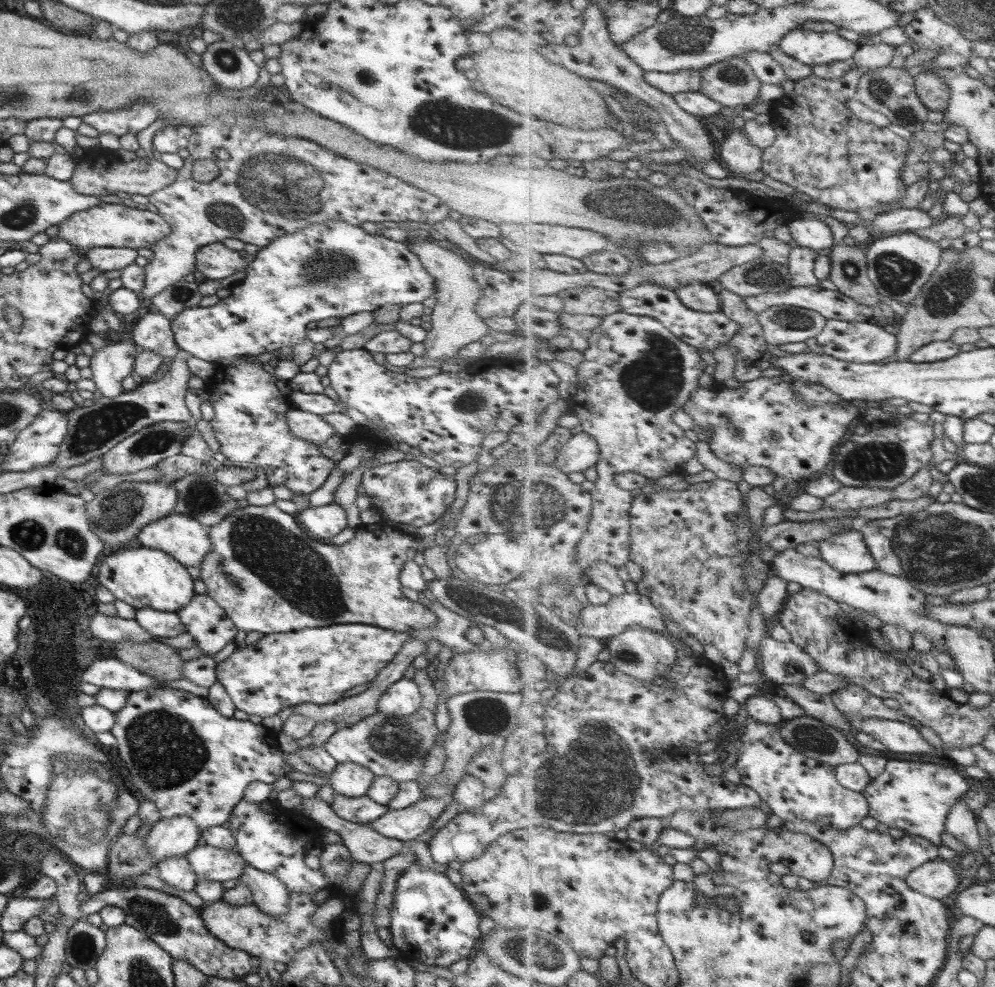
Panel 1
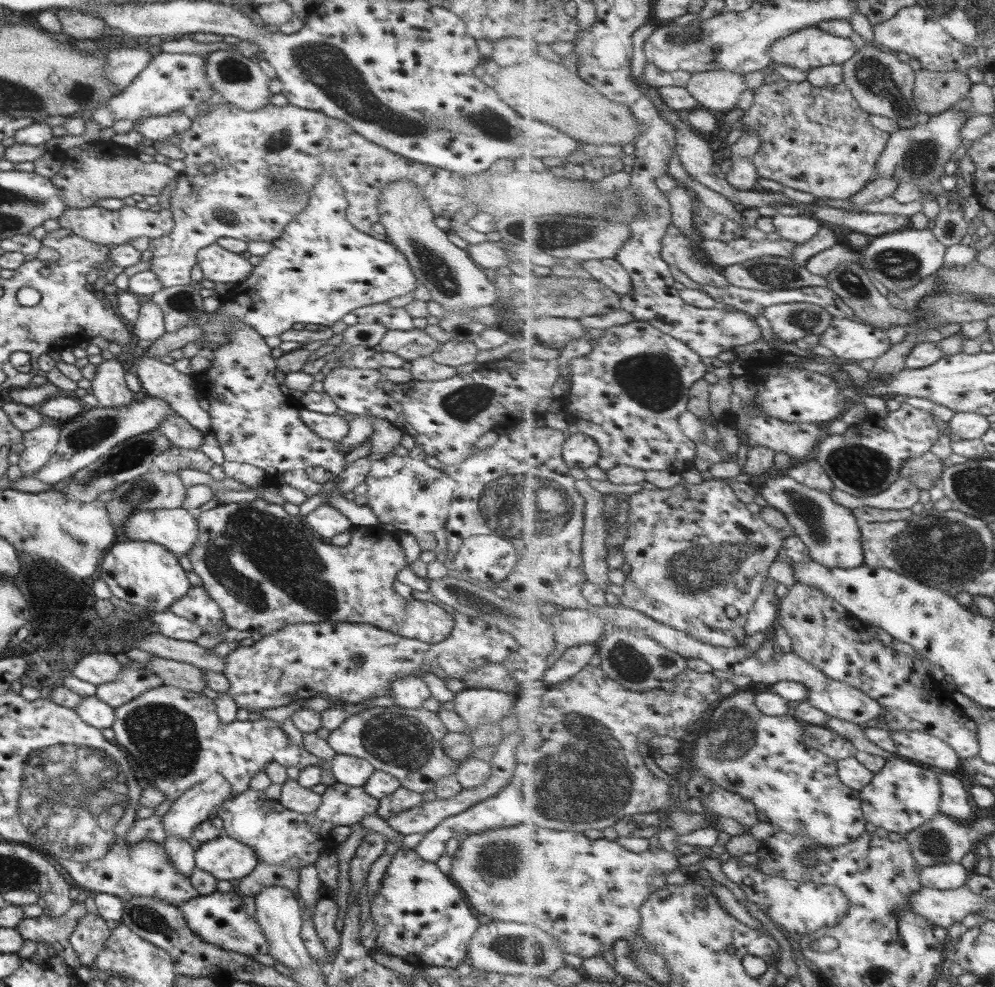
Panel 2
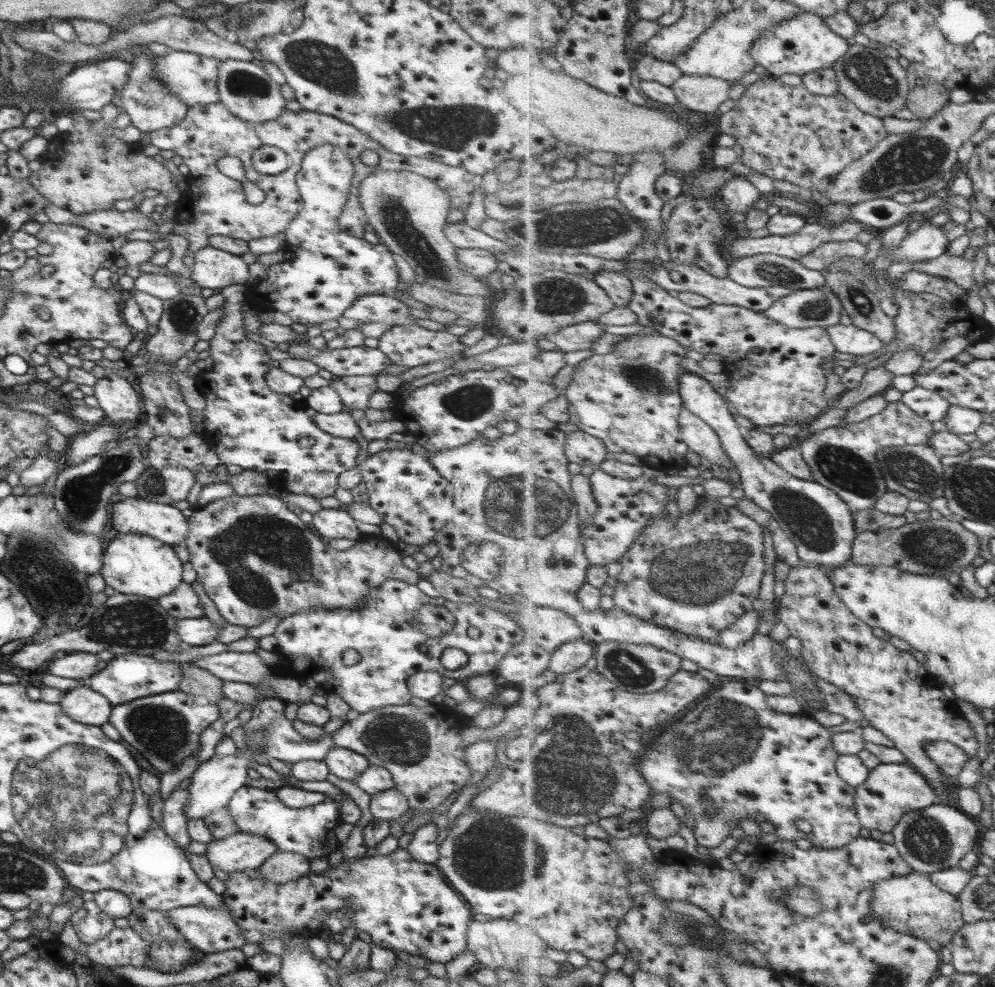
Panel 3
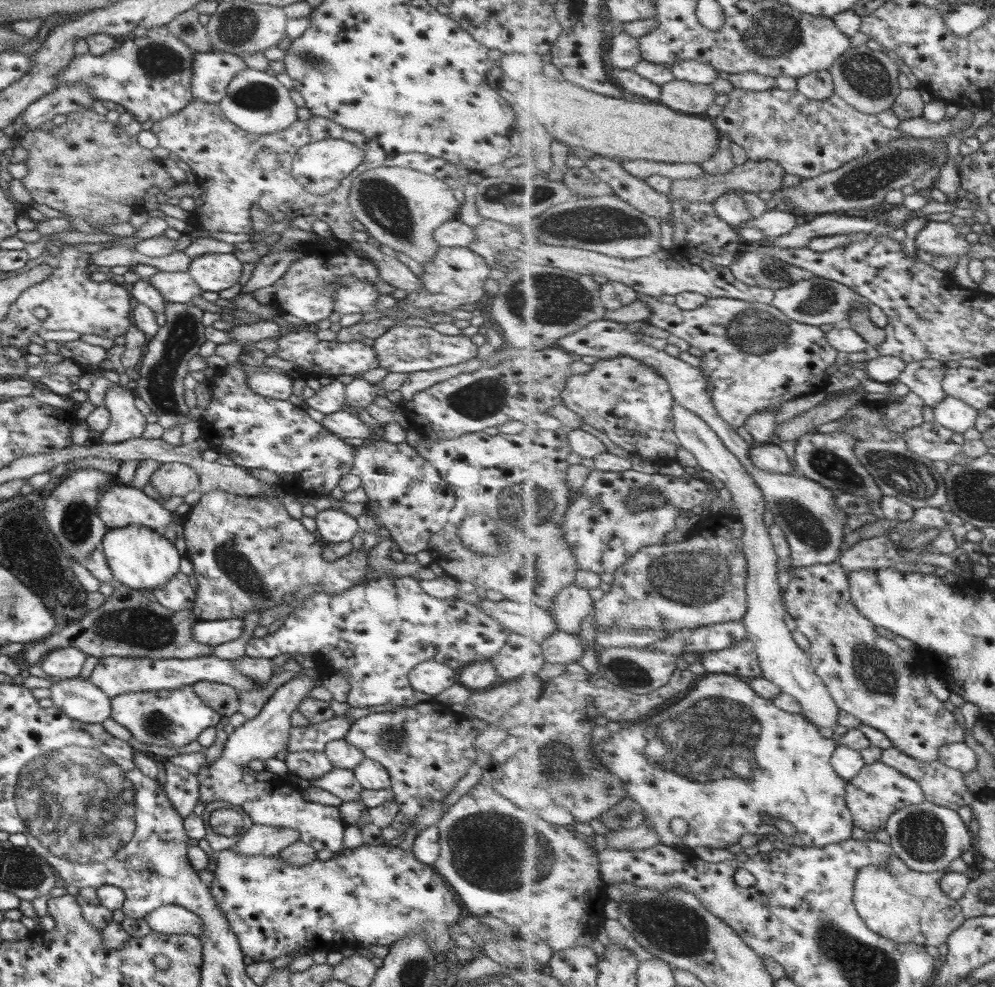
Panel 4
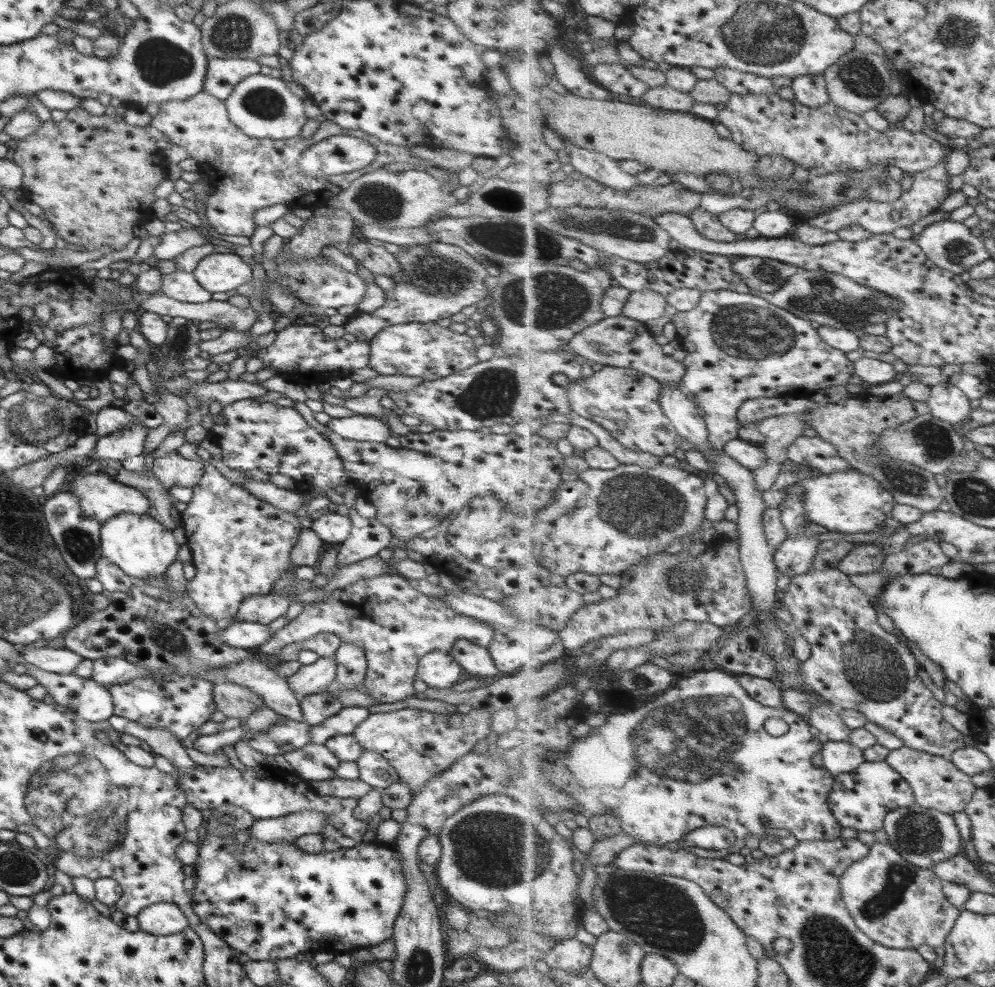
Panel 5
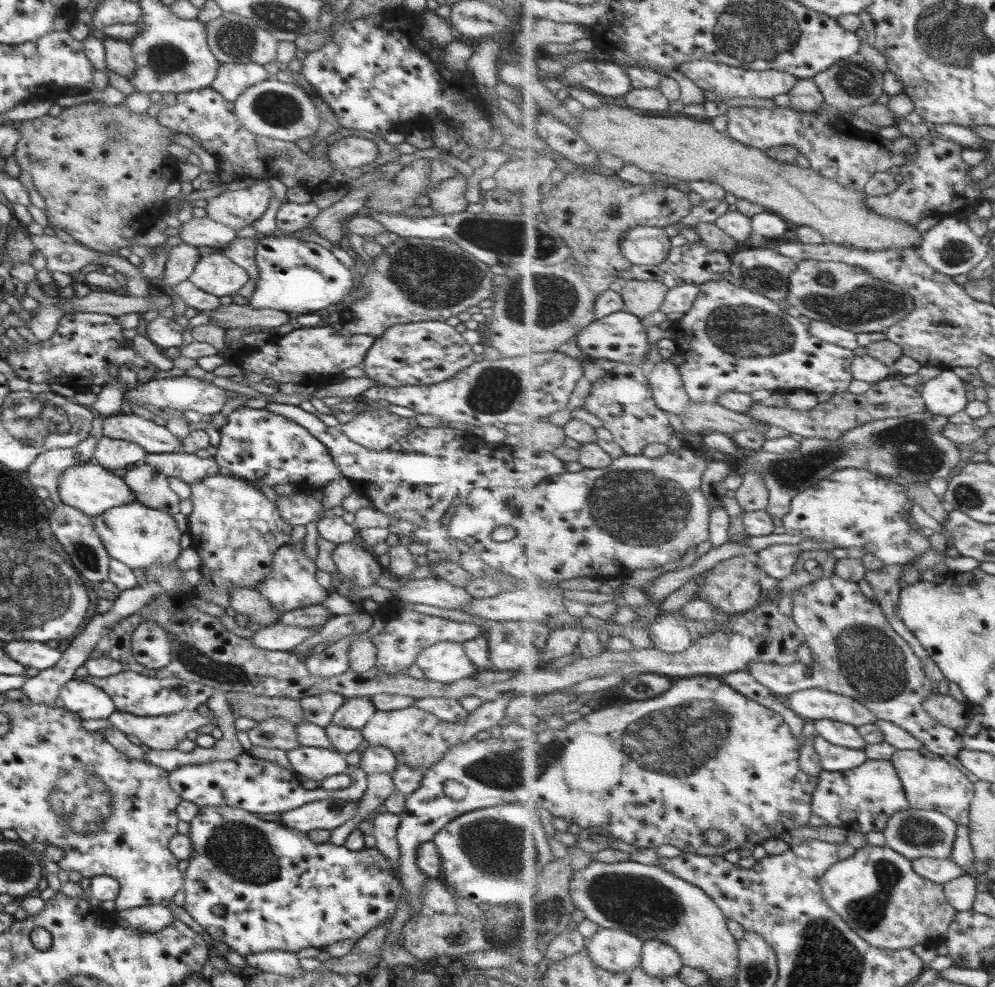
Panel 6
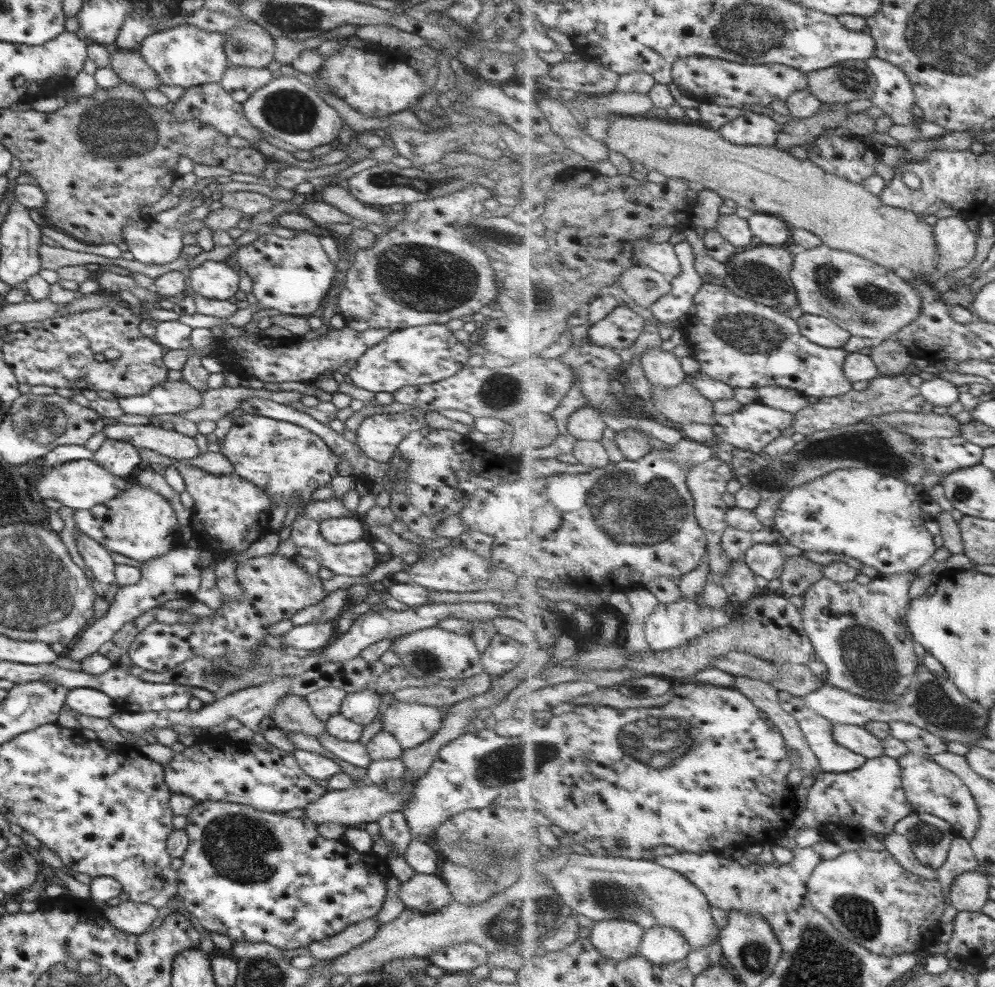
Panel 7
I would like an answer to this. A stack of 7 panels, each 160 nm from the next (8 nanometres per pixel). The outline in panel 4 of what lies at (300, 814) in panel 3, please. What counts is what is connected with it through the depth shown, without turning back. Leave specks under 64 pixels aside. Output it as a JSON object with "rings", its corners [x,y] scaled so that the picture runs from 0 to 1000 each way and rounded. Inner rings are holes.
{"rings":[[[206,788],[199,793],[199,811],[214,812],[225,811],[228,815],[242,819],[251,829],[253,835],[262,837],[293,839],[299,843],[299,852],[312,857],[317,863],[331,861],[335,865],[344,861],[343,848],[347,835],[341,826],[339,817],[331,817],[305,811],[301,797],[280,796],[274,792],[256,791],[253,794],[245,794],[243,791],[221,796],[217,790]]]}

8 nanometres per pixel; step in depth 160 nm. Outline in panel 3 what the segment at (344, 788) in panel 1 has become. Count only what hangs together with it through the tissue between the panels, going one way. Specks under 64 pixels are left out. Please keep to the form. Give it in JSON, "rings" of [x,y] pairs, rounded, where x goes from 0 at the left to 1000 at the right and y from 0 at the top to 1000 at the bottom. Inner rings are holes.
{"rings":[[[336,756],[327,764],[325,772],[335,786],[339,786],[343,791],[350,790],[352,792],[371,775],[366,766],[340,756]]]}

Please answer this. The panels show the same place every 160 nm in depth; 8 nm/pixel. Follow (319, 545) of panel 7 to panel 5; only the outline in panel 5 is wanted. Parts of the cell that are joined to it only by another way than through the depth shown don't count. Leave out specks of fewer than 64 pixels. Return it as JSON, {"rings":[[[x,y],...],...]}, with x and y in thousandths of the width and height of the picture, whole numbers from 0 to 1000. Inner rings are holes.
{"rings":[[[398,582],[358,588],[355,593],[333,600],[323,610],[305,611],[303,620],[289,632],[277,638],[266,650],[256,657],[256,660],[265,665],[278,664],[285,655],[295,650],[305,650],[322,640],[332,640],[340,644],[343,651],[348,650],[363,657],[364,664],[369,670],[369,679],[365,685],[363,700],[370,703],[376,711],[385,713],[401,711],[418,704],[415,699],[415,689],[421,666],[437,659],[451,662],[456,651],[463,647],[483,657],[489,657],[496,645],[495,634],[455,620],[447,610],[422,602],[411,594],[409,587]]]}

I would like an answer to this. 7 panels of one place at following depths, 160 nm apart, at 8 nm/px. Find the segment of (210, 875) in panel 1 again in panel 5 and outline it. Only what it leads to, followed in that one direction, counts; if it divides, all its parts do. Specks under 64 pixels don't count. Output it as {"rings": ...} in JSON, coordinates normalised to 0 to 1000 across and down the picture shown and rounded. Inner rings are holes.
{"rings":[[[304,822],[280,829],[256,830],[249,846],[260,853],[292,853],[308,845],[320,845],[325,839],[327,826]]]}

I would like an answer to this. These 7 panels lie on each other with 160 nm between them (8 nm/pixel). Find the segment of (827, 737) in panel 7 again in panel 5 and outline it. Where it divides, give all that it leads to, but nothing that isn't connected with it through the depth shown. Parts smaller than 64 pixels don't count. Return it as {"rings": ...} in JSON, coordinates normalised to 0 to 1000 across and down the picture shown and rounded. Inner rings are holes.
{"rings":[[[832,750],[827,754],[824,763],[827,768],[827,776],[838,785],[861,780],[871,771],[868,760],[853,751]]]}

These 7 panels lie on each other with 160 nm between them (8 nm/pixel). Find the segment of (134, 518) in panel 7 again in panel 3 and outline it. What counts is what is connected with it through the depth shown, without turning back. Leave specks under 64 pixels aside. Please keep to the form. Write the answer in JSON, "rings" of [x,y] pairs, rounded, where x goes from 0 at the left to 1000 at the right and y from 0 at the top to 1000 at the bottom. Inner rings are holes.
{"rings":[[[110,540],[106,552],[99,584],[104,584],[106,593],[116,600],[158,608],[180,595],[183,570],[170,552],[150,543],[121,540]]]}

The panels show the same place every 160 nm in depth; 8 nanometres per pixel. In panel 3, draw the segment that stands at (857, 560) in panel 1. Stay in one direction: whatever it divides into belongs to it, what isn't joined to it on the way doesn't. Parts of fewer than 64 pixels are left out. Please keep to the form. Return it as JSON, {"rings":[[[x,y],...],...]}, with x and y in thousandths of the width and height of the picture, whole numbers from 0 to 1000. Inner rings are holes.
{"rings":[[[687,375],[687,378],[683,381],[683,396],[688,411],[703,424],[710,426],[711,430],[714,430],[715,434],[718,434],[719,438],[722,439],[729,458],[732,459],[745,484],[744,492],[750,501],[750,505],[773,519],[779,533],[784,533],[791,541],[791,544],[799,549],[806,571],[813,573],[827,572],[828,574],[845,574],[845,572],[854,571],[857,562],[857,551],[862,539],[859,537],[859,521],[854,516],[853,511],[838,496],[823,490],[821,487],[801,484],[787,476],[773,461],[759,458],[759,455],[755,454],[755,451],[750,447],[747,435],[739,428],[737,419],[733,417],[734,410],[731,410],[729,402],[727,400],[725,402],[725,399],[720,397],[711,385],[698,378]]]}

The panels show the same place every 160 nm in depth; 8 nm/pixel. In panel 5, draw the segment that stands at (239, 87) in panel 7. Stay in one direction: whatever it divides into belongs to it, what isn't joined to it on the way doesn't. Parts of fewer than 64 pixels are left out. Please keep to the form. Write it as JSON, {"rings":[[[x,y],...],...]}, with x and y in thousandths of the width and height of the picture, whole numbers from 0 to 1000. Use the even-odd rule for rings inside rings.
{"rings":[[[209,59],[208,75],[204,81],[203,93],[218,101],[226,101],[232,91],[248,77],[261,75],[257,61],[238,59]]]}

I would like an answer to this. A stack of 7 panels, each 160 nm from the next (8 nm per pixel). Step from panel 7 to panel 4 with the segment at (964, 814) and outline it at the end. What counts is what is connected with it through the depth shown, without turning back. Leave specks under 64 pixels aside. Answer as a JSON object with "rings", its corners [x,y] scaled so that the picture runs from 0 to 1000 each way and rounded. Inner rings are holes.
{"rings":[[[897,756],[887,760],[885,771],[897,778],[903,778],[912,786],[921,790],[927,796],[932,813],[938,813],[942,817],[948,817],[948,819],[963,823],[968,817],[978,816],[982,811],[982,804],[974,800],[975,796],[971,795],[970,783],[967,780],[948,774],[944,769],[936,772],[926,772],[924,769],[914,766]]]}

